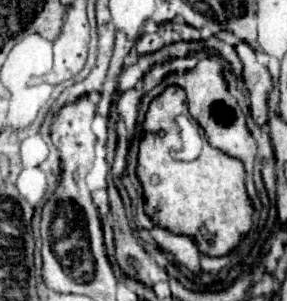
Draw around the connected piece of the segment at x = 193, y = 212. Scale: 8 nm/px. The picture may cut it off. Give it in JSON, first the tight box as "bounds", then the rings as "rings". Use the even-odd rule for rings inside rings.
{"bounds":[136,84,254,256],"rings":[[[174,84],[156,96],[148,106],[136,166],[146,198],[144,210],[158,226],[194,238],[202,254],[224,256],[242,240],[244,232],[250,232],[252,228],[254,208],[244,186],[244,164],[238,158],[212,148],[206,140],[204,150],[196,160],[174,160],[170,156],[170,132],[174,130],[174,118],[180,114],[188,116],[188,102],[184,90]],[[200,224],[206,224],[206,228],[216,234],[216,240],[204,240],[198,232]]]}

